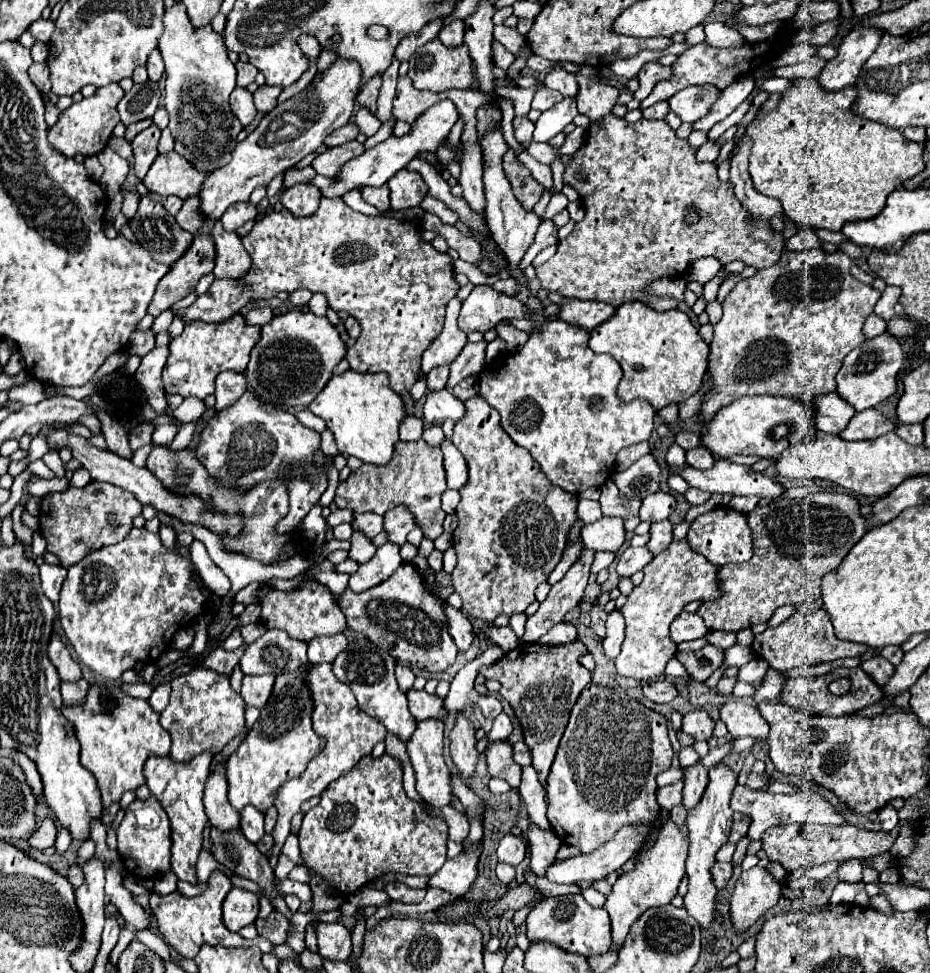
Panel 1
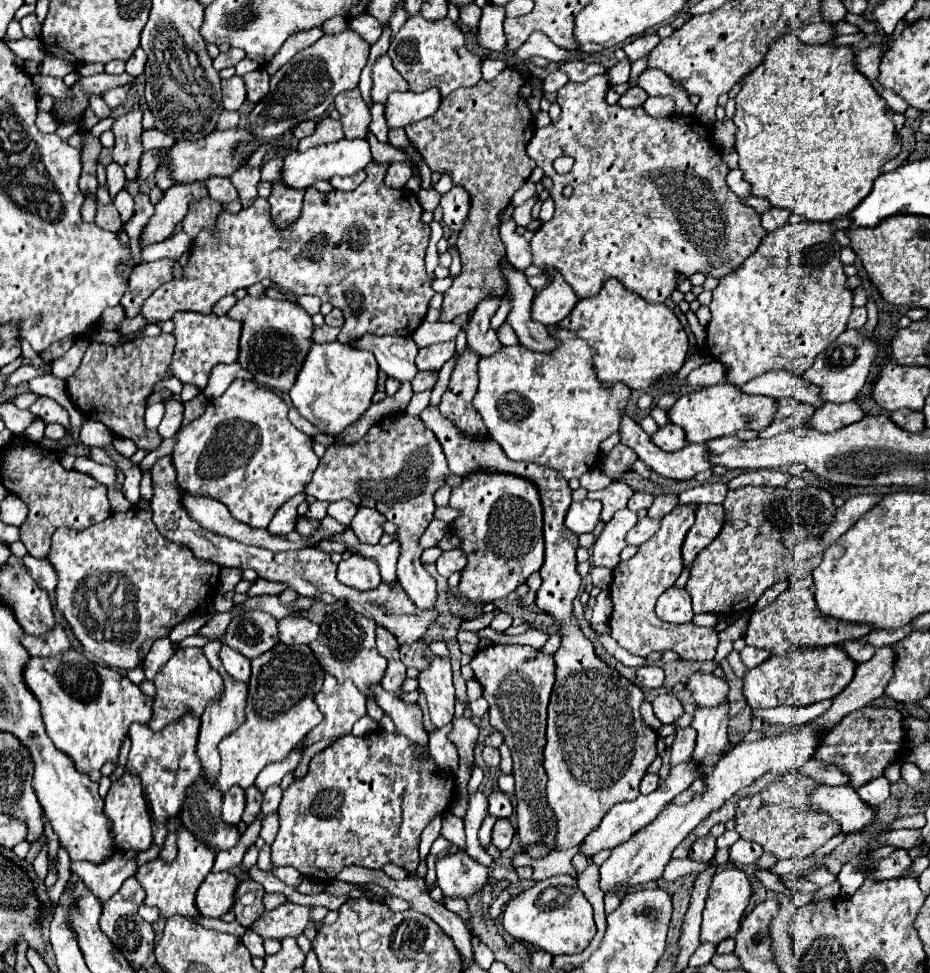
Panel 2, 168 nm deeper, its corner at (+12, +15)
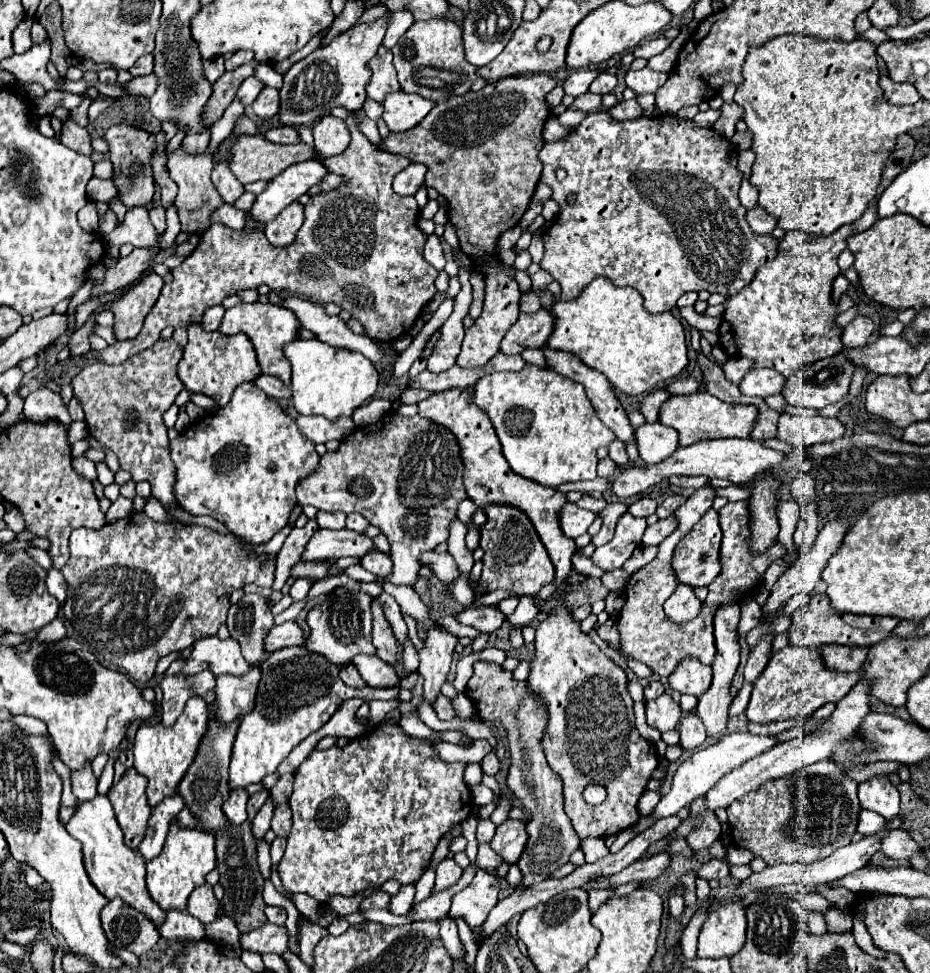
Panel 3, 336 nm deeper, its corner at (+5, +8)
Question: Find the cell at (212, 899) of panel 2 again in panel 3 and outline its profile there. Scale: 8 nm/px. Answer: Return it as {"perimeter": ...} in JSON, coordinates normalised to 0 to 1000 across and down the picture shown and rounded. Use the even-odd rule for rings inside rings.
{"perimeter":[[[219,908],[219,910],[211,912],[211,916],[206,916],[206,920],[202,924],[200,938],[211,942],[215,949],[224,951],[224,949],[228,949],[232,945],[232,936],[234,936],[234,928],[230,924],[228,910]]]}

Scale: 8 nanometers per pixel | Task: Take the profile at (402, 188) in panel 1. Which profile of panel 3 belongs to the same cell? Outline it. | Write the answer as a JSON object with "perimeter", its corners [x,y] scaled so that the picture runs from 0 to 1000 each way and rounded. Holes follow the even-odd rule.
{"perimeter":[[[441,168],[434,176],[430,176],[422,188],[428,200],[445,200],[456,190],[458,170],[456,168]]]}

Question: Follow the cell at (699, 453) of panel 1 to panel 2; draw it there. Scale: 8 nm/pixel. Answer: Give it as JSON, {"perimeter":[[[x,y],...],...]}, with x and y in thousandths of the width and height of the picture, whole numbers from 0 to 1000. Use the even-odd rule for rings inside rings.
{"perimeter":[[[717,436],[717,438],[709,440],[709,444],[706,444],[704,448],[700,448],[700,452],[702,452],[709,460],[713,460],[713,462],[717,462],[717,465],[732,462],[732,460],[739,456],[737,444],[732,444],[732,440],[728,440],[726,436]]]}

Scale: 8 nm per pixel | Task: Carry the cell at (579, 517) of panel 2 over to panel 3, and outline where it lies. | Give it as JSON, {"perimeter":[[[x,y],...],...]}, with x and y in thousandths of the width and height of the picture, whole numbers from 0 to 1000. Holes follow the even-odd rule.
{"perimeter":[[[609,517],[604,523],[602,523],[602,544],[609,552],[613,554],[619,554],[622,550],[630,548],[630,544],[634,542],[634,538],[641,533],[641,529],[637,525],[630,525],[630,523],[624,523],[622,519],[617,517]]]}

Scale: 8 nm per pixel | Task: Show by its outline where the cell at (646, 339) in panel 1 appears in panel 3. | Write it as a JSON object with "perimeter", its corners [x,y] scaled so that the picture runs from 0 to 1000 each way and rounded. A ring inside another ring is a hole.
{"perimeter":[[[652,285],[637,287],[637,291],[632,291],[632,295],[628,295],[624,305],[619,307],[604,309],[596,305],[591,322],[596,324],[596,340],[591,342],[587,357],[619,365],[632,377],[649,383],[652,390],[660,396],[660,400],[673,406],[688,406],[701,402],[708,394],[731,385],[740,375],[738,348],[735,348],[735,338],[731,328],[727,328],[723,322],[708,322],[708,324],[697,322],[690,316],[690,303],[684,297],[662,295]]]}

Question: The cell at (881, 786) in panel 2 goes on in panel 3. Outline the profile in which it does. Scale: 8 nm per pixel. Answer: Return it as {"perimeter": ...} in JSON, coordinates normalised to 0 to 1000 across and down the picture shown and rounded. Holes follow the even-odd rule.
{"perimeter":[[[942,797],[942,799],[925,805],[923,807],[923,819],[925,819],[927,831],[946,836],[953,842],[968,836],[966,811],[951,797]]]}

